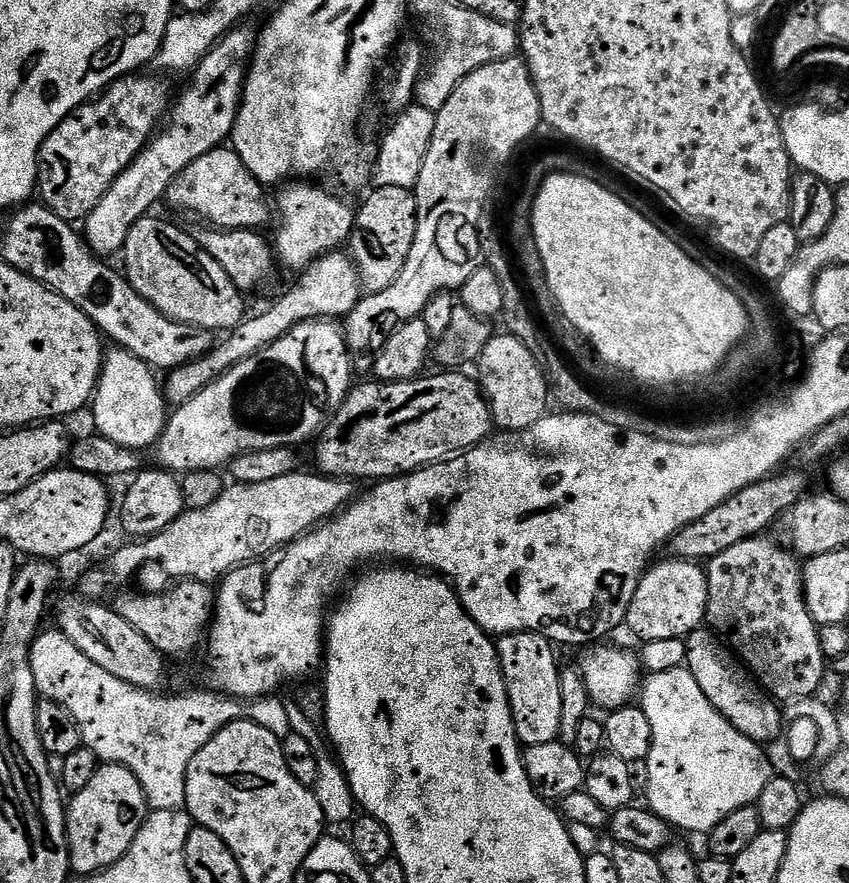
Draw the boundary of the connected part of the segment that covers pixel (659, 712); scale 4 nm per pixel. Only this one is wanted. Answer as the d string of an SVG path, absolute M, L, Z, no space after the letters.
M687 667L664 668L661 672L654 673L653 676L645 675L642 680L642 687L638 692L638 706L646 714L646 718L650 718L652 747L646 761L646 767L648 767L648 802L646 804L658 818L664 819L667 824L676 830L681 828L684 832L701 832L701 834L707 834L714 830L714 826L718 826L718 822L722 822L722 818L730 818L730 814L734 814L736 810L742 810L743 808L755 805L759 801L762 790L766 790L766 782L770 782L774 775L772 764L768 761L767 754L764 753L765 749L757 744L755 740L742 735L712 705L710 698L706 698L706 694L702 694L702 686L698 686L698 682L694 682L694 674L690 674Z

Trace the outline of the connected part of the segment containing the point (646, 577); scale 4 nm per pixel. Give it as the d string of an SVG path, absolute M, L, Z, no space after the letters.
M671 559L661 564L653 563L645 571L628 607L626 628L638 639L649 640L652 644L664 644L667 640L683 641L705 623L708 614L707 571L691 560Z

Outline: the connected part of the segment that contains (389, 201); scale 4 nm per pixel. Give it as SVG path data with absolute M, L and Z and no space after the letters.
M376 188L373 196L361 206L360 212L354 216L354 231L350 237L352 252L350 259L356 265L356 273L360 275L361 285L369 293L386 290L395 280L400 279L406 266L406 258L410 258L410 246L416 241L416 193L411 188Z

